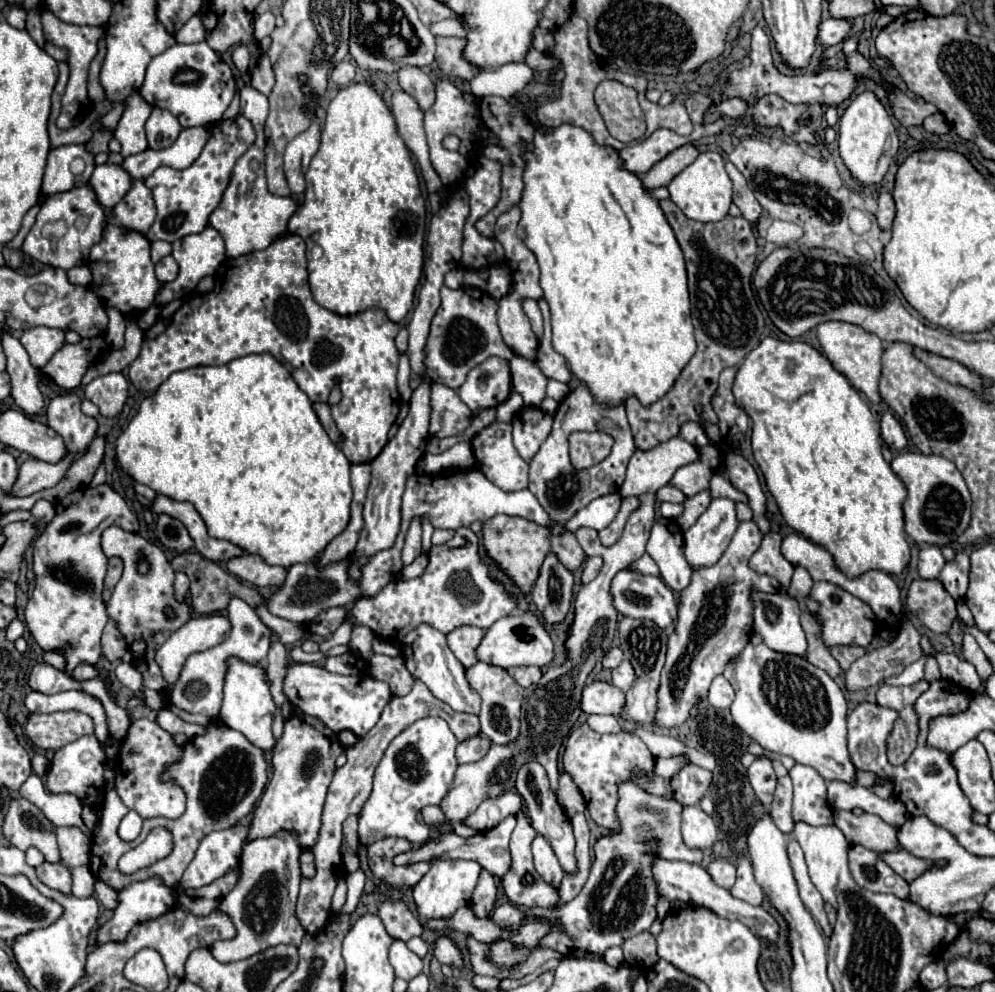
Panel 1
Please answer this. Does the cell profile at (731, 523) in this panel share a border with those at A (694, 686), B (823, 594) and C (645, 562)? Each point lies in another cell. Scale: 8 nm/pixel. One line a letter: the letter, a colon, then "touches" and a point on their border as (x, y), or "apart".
A: touches (722, 554)
B: apart
C: apart

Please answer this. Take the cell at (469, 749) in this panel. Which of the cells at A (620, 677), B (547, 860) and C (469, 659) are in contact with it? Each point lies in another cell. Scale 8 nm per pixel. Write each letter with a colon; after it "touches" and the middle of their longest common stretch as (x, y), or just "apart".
A: apart
B: apart
C: apart

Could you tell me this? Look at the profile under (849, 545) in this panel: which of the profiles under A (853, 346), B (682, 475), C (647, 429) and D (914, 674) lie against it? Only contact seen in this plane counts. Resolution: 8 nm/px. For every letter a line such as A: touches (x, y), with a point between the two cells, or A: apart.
A: touches (847, 378)
B: apart
C: touches (751, 350)
D: apart

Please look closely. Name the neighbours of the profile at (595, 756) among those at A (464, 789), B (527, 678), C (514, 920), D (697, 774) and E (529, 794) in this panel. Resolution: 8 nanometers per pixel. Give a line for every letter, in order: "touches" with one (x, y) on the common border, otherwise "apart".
A: touches (569, 733)
B: apart
C: touches (617, 802)
D: touches (670, 787)
E: apart

